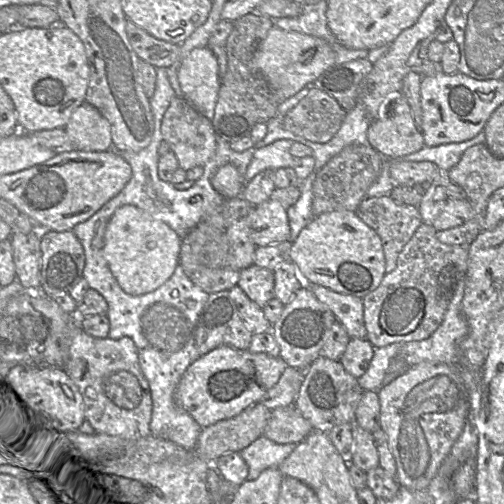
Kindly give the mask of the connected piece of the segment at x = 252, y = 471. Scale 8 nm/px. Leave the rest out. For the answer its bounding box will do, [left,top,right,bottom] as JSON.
[240,435,297,481]

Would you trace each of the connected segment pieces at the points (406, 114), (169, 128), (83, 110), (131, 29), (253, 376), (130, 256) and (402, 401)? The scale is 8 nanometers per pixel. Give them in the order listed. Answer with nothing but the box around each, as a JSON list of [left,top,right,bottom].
[[367,90,425,159],[161,96,216,171],[64,102,112,151],[126,20,180,68],[174,346,288,428],[103,205,182,295],[378,361,472,490]]

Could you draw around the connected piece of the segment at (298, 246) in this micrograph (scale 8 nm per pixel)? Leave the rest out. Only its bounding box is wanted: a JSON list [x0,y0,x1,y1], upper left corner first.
[290,210,386,298]

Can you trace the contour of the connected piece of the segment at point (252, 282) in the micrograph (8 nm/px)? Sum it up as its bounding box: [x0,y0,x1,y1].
[237,265,274,308]

